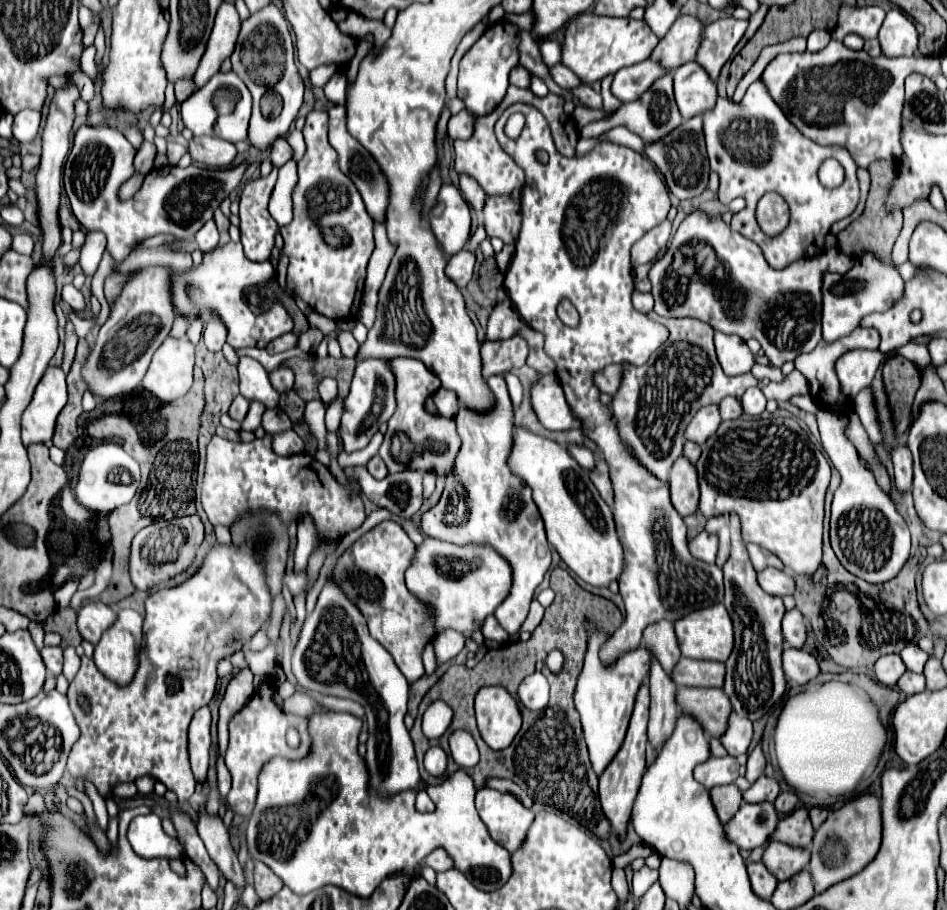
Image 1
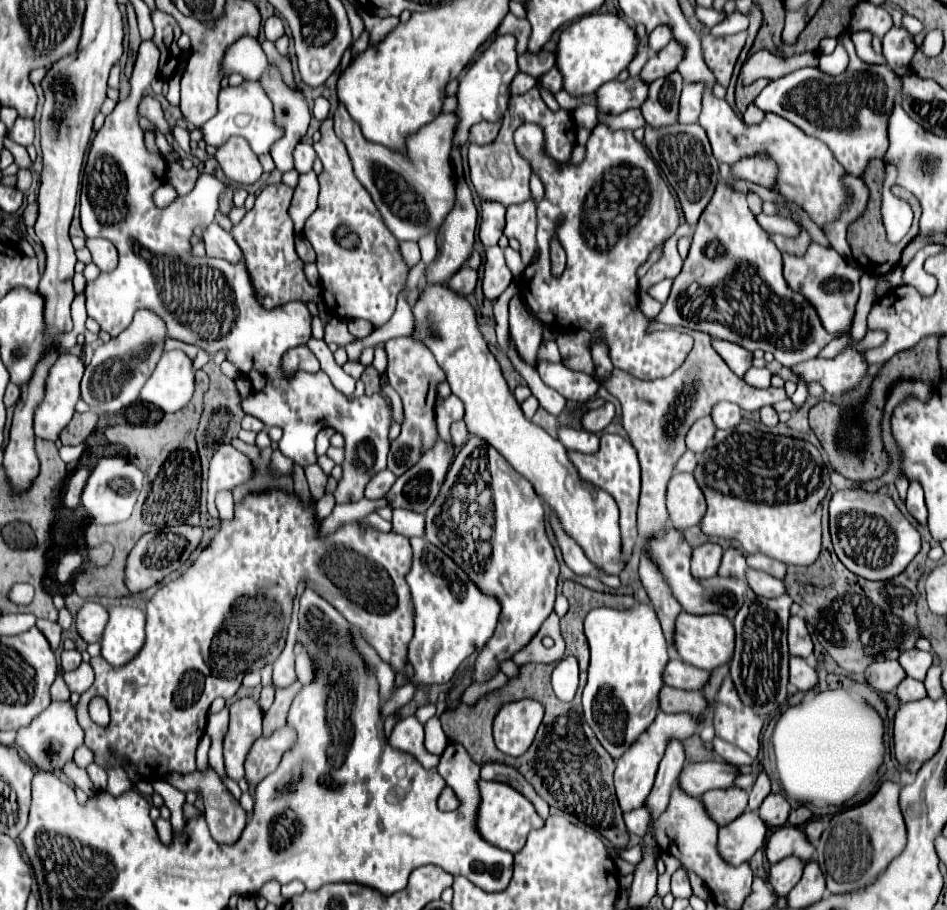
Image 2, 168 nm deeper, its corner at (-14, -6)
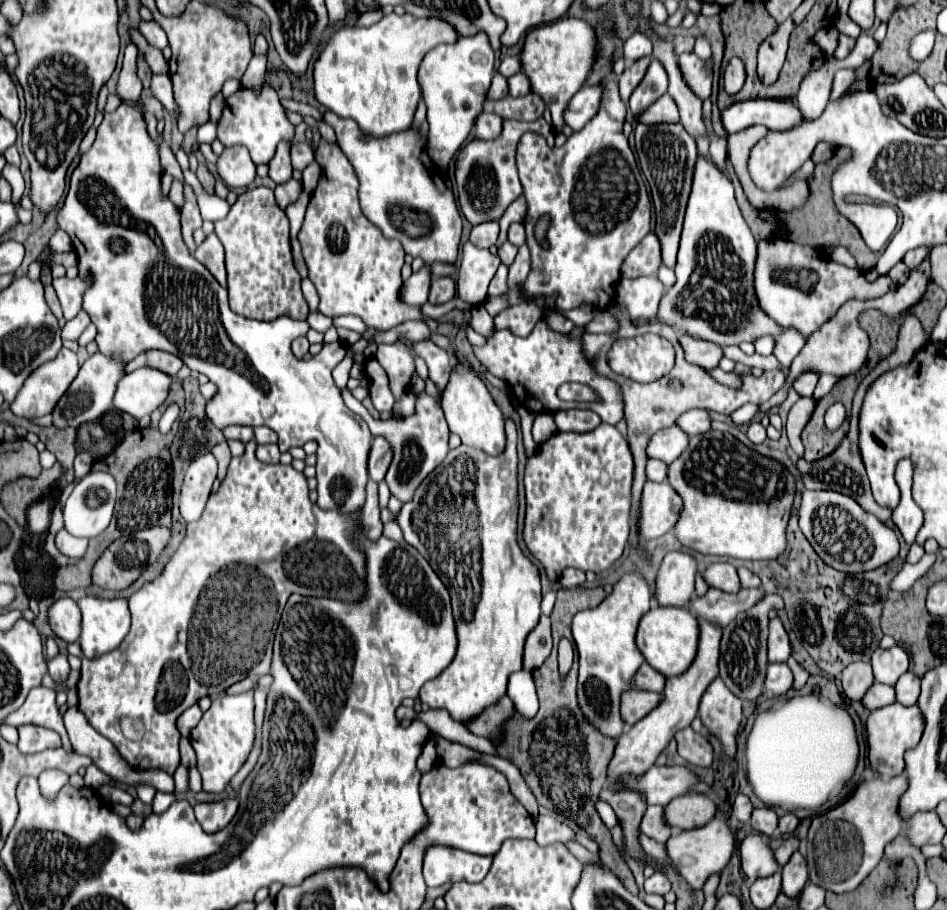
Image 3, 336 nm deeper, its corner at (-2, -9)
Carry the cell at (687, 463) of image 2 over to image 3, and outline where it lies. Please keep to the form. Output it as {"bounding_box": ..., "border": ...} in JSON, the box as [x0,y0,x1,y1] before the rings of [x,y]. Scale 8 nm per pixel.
{"bounding_box":[646,459,668,481],"border":[[[648,459],[646,463],[646,477],[650,481],[666,481],[666,473],[668,473],[668,465],[666,463],[660,463],[658,459]]]}

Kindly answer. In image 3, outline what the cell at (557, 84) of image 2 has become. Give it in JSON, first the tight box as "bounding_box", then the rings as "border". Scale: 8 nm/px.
{"bounding_box":[508,73,530,97],"border":[[[516,73],[508,79],[508,95],[510,97],[522,97],[530,93],[530,83],[524,73]]]}

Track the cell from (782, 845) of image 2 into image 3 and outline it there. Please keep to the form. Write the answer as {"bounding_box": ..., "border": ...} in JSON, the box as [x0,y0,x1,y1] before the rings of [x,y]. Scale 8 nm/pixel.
{"bounding_box":[738,833,778,881],"border":[[[758,833],[746,835],[738,845],[738,853],[740,853],[742,873],[750,881],[754,881],[756,877],[768,877],[778,871],[778,863],[774,859],[772,849],[762,841]]]}

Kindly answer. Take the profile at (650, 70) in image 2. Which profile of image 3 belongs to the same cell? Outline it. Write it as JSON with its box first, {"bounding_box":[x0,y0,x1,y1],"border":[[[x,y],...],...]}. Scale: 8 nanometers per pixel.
{"bounding_box":[620,57,650,103],"border":[[[642,57],[638,61],[634,61],[632,65],[628,65],[620,77],[620,97],[624,103],[628,103],[628,97],[630,93],[636,89],[636,85],[642,81],[644,73],[646,73],[646,67],[650,63],[650,57]]]}

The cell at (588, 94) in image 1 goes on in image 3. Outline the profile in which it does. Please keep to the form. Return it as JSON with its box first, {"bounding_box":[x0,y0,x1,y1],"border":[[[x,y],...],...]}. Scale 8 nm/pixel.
{"bounding_box":[484,93,546,121],"border":[[[534,93],[524,97],[502,97],[498,101],[486,101],[484,113],[498,113],[504,119],[516,119],[516,121],[534,121],[542,117],[546,105],[542,99]]]}

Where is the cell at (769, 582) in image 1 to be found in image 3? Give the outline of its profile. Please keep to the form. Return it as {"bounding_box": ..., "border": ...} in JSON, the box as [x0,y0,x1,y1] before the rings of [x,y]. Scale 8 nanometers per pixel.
{"bounding_box":[702,563,740,593],"border":[[[710,563],[706,569],[702,569],[702,577],[706,585],[712,589],[720,589],[728,593],[740,591],[740,579],[730,563]]]}

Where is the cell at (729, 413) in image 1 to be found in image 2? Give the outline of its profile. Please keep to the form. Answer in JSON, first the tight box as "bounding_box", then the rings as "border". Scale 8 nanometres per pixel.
{"bounding_box":[712,402,742,428],"border":[[[720,402],[714,406],[712,410],[712,418],[716,428],[736,428],[742,420],[740,416],[740,408],[732,402]]]}

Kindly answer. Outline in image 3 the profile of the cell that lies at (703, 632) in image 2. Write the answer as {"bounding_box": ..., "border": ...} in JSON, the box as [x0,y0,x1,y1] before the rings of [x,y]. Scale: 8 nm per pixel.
{"bounding_box":[636,607,698,677],"border":[[[652,607],[642,615],[636,631],[636,647],[642,651],[646,663],[660,671],[664,677],[680,675],[690,667],[698,647],[698,621],[696,617],[682,607]]]}

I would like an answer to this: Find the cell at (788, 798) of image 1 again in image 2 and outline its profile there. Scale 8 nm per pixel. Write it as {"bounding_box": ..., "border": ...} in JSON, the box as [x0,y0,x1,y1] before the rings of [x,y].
{"bounding_box":[788,806,812,826],"border":[[[800,806],[800,808],[796,808],[796,810],[790,812],[788,824],[792,824],[792,826],[804,826],[810,818],[812,818],[812,812],[806,806]]]}

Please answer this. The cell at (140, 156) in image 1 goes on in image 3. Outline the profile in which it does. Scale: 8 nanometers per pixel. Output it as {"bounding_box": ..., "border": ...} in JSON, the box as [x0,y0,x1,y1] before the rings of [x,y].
{"bounding_box":[169,179,184,208],"border":[[[177,179],[173,180],[169,192],[169,199],[178,207],[182,208],[184,204],[183,184]]]}

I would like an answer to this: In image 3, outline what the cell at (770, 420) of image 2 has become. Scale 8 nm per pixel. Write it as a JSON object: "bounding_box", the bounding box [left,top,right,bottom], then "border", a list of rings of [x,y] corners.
{"bounding_box":[746,423,766,443],"border":[[[750,423],[750,429],[746,435],[752,443],[764,443],[766,441],[766,429],[760,423]]]}

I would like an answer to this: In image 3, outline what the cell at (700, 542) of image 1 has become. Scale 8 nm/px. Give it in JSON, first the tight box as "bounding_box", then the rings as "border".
{"bounding_box":[654,551,698,607],"border":[[[672,551],[662,559],[654,581],[654,601],[658,605],[686,607],[694,593],[694,577],[698,573],[696,561],[682,551]]]}

